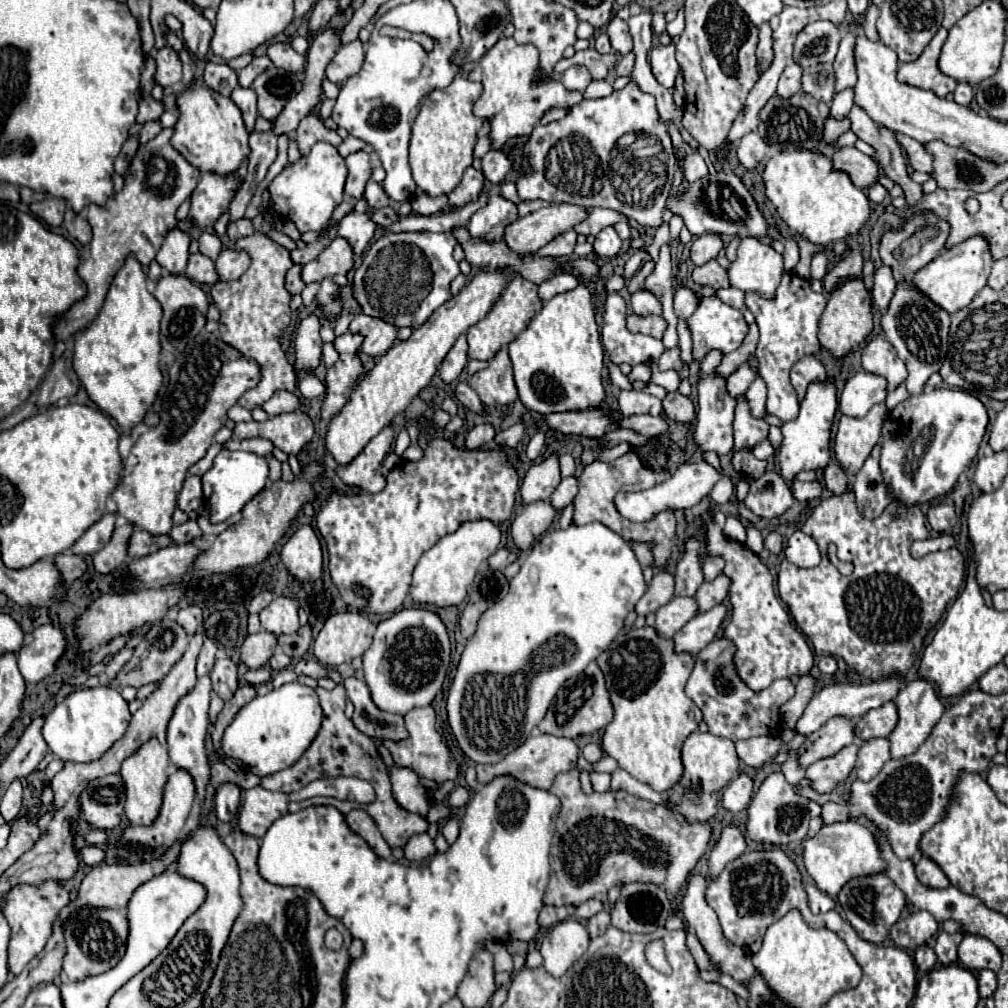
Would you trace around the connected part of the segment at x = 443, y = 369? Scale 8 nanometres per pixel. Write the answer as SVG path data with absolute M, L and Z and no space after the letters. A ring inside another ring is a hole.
M461 334L457 338L457 342L453 344L453 348L449 350L449 354L445 356L445 360L441 362L441 366L439 366L441 378L445 382L457 380L457 376L463 372L465 364L467 364L467 338L465 338L465 334Z

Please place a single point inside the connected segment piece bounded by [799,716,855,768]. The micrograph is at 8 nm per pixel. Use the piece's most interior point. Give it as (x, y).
(838, 732)

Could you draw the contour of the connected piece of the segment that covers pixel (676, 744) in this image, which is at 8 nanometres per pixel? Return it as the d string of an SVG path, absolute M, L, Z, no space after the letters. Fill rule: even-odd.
M631 628L629 632L621 632L613 644L597 656L597 664L605 674L607 690L615 708L613 720L607 724L603 734L603 750L613 756L623 770L627 770L633 778L649 784L657 792L669 790L683 772L681 764L681 746L685 738L697 730L703 714L685 694L685 682L693 670L693 656L689 652L675 652L675 642L671 638L661 638L655 628Z

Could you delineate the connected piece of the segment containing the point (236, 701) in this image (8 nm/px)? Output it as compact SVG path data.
M243 684L243 686L239 686L237 688L237 692L233 694L233 698L229 700L229 702L225 702L225 706L223 706L223 710L219 712L219 716L217 716L217 720L215 720L215 730L213 730L213 734L211 734L211 738L213 738L213 748L216 750L216 754L221 756L224 759L224 755L221 751L221 736L223 736L223 732L225 732L225 728L231 724L231 720L235 718L235 714L249 702L249 700L253 700L257 696L257 692L255 692L255 686L251 686L251 684Z

